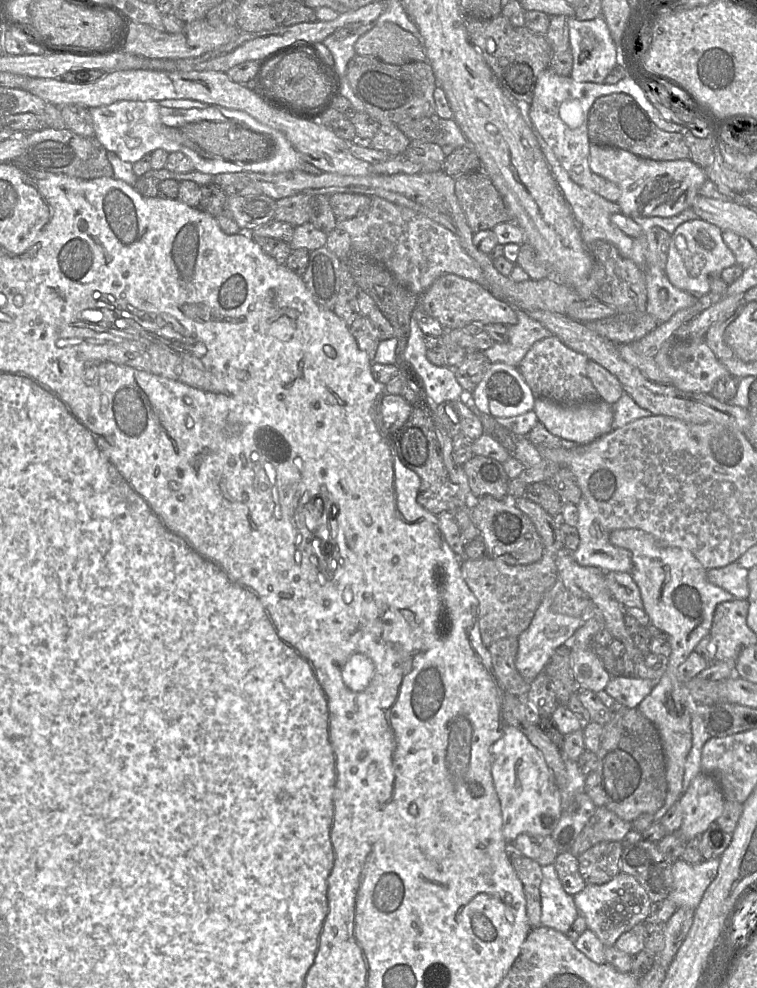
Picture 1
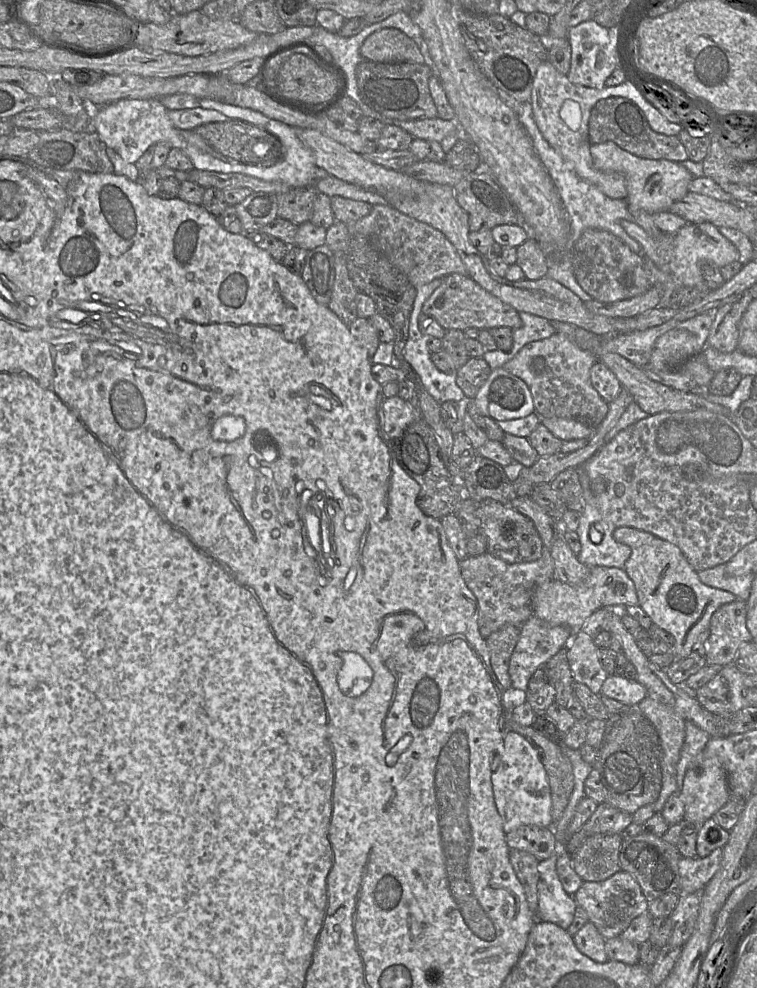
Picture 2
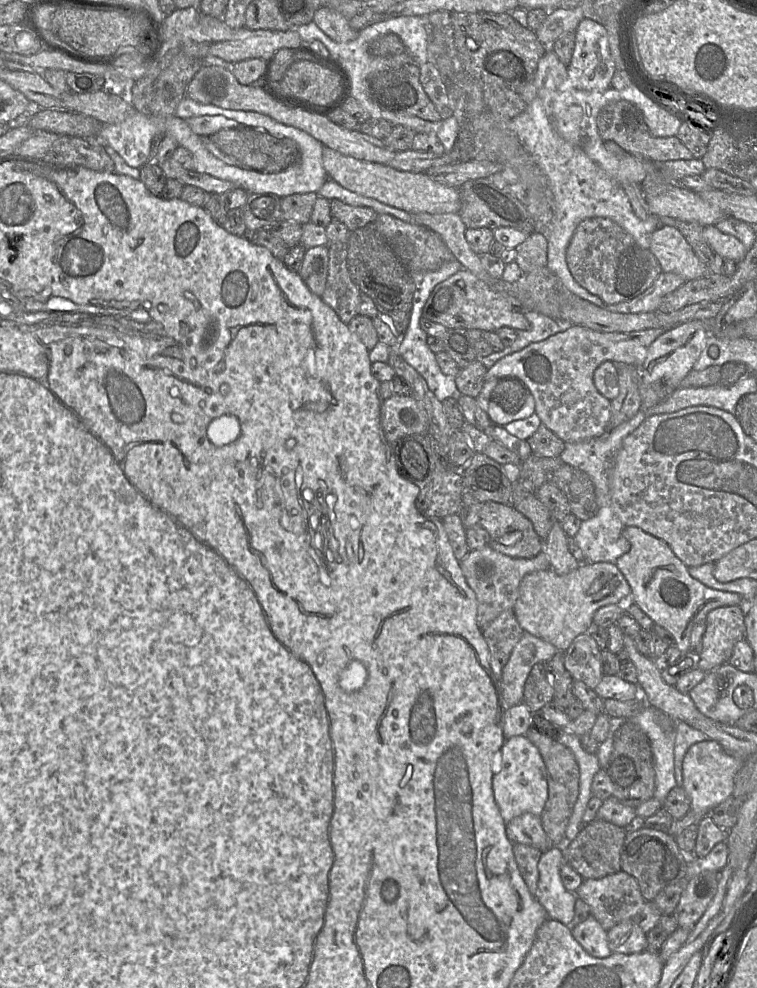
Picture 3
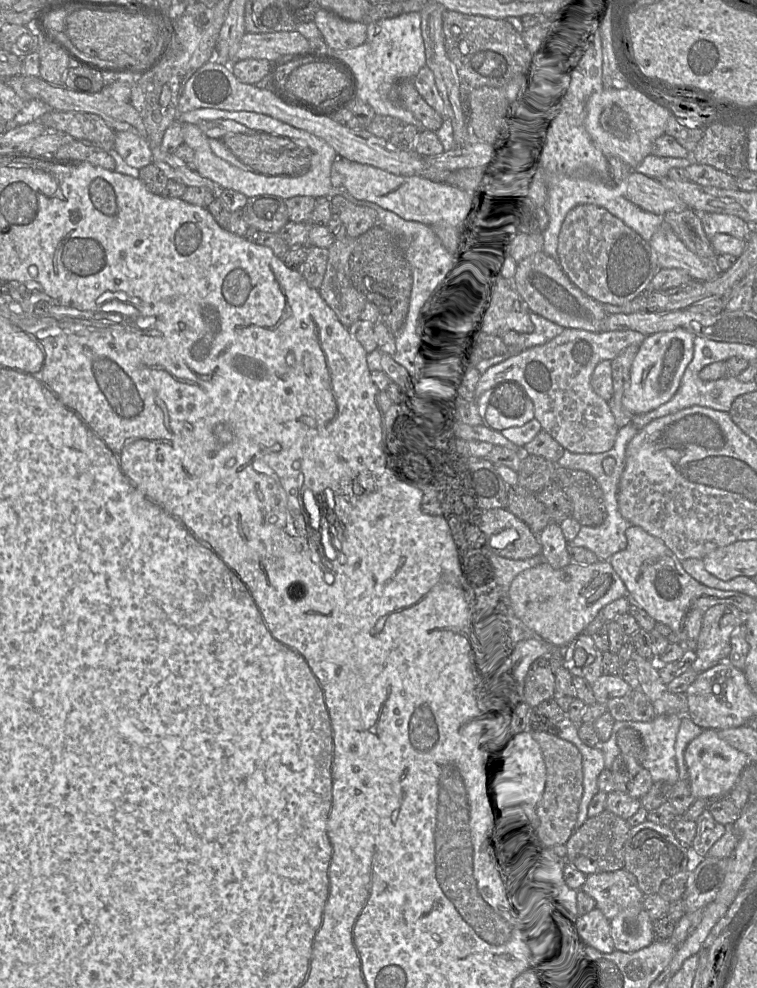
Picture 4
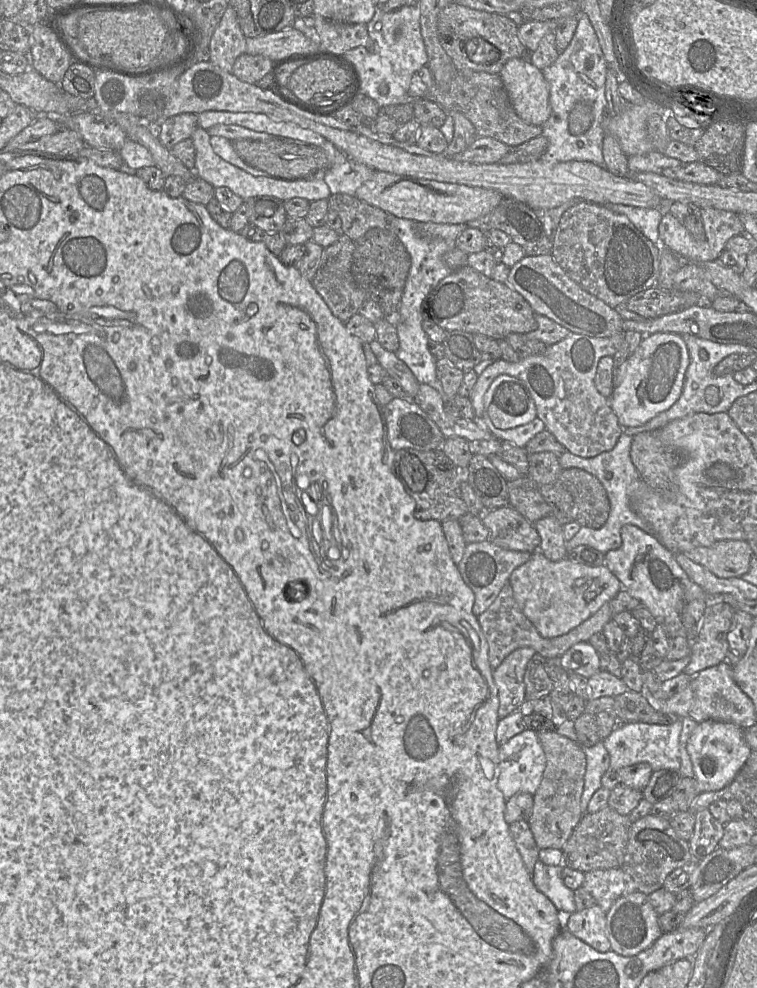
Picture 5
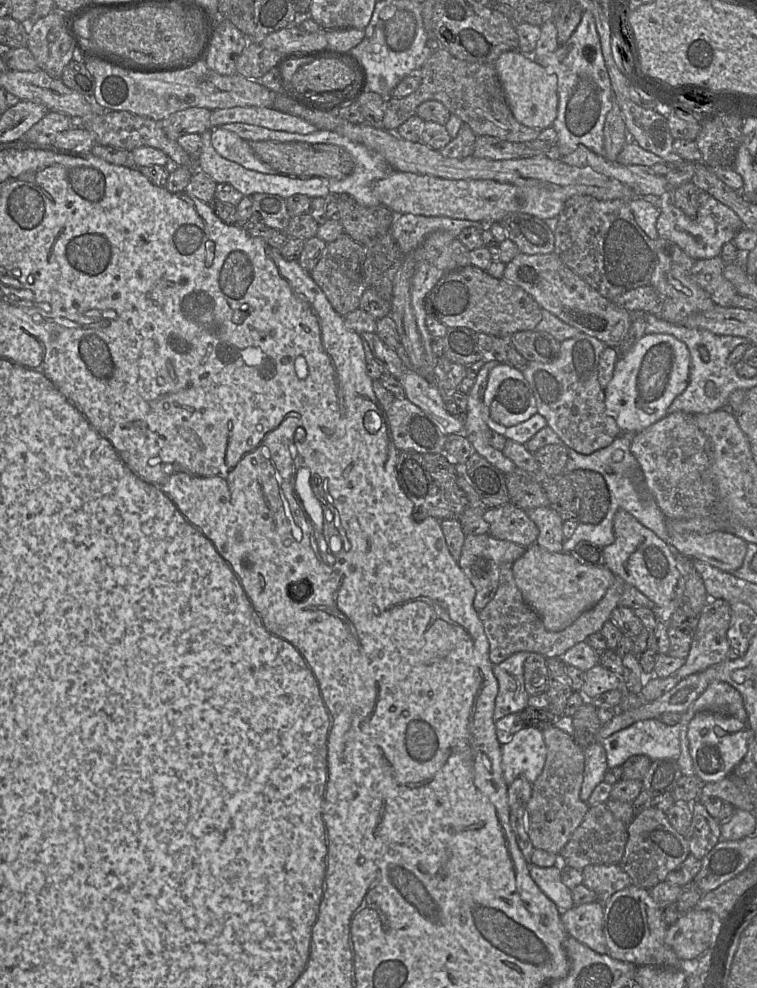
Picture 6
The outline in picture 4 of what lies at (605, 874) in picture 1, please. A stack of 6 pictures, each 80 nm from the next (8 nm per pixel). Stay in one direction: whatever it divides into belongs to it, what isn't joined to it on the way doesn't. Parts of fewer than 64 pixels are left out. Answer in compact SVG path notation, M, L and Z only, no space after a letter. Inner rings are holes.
M607 810L587 818L583 825L572 833L564 847L564 866L583 876L622 869L624 845L629 831L630 826L626 820Z

